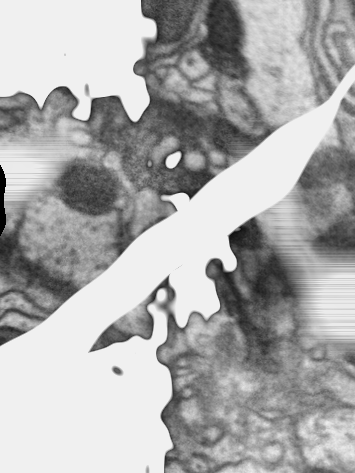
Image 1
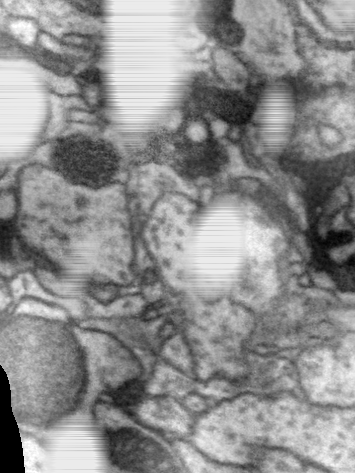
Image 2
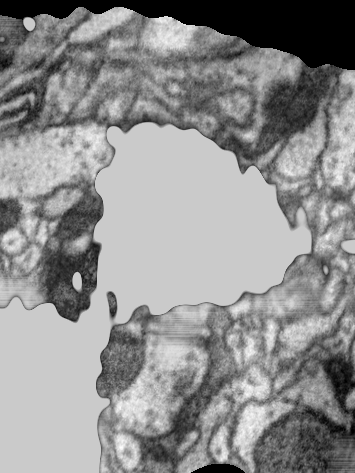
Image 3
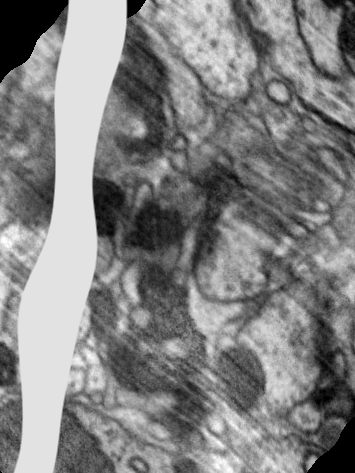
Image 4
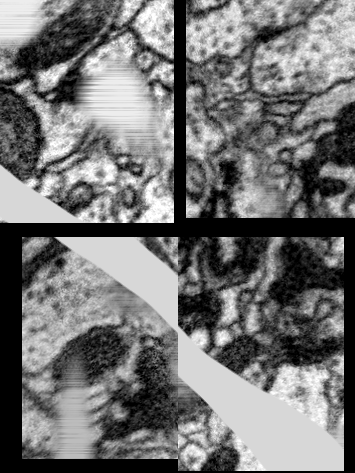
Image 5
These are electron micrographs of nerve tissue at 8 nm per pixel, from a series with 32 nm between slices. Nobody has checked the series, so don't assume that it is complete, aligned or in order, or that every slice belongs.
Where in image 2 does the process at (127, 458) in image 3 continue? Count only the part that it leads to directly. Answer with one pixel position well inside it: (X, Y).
(4, 207)

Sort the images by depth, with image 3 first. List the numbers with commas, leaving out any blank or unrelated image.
3, 4, 1, 5, 2

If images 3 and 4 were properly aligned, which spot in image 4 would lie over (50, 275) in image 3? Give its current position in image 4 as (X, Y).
(123, 372)

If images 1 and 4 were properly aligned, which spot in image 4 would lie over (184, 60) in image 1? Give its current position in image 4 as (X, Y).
(73, 391)

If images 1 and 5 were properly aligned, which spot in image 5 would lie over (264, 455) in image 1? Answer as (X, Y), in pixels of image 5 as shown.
(213, 66)

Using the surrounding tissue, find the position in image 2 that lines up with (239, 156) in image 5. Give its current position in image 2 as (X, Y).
(262, 294)

